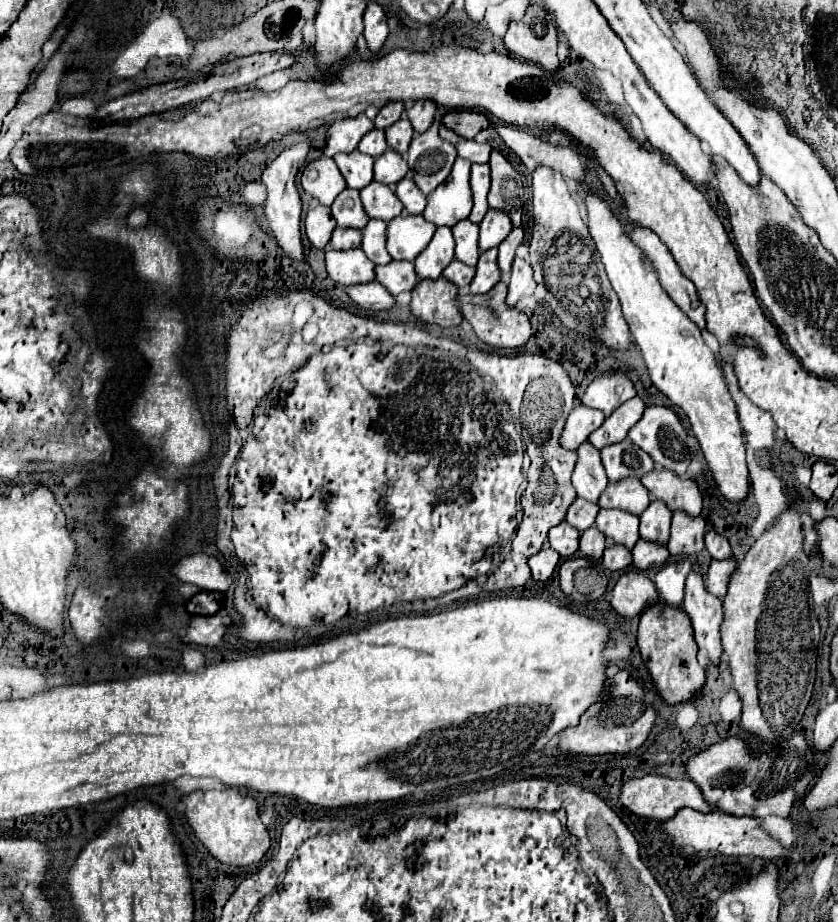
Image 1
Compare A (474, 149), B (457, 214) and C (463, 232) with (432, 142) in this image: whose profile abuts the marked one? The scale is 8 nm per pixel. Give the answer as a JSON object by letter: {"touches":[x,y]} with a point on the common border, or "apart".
{"A":{"touches":[447,140]},"B":{"touches":[446,179]},"C":"apart"}

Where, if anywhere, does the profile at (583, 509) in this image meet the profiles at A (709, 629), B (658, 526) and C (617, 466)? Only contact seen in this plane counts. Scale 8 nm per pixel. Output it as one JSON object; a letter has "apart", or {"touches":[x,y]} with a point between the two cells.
{"A":"apart","B":"apart","C":"apart"}

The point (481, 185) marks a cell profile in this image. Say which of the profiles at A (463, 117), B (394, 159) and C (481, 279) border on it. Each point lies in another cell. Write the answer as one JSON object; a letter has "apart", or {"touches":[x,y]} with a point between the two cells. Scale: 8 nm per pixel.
{"A":"apart","B":"apart","C":"apart"}

